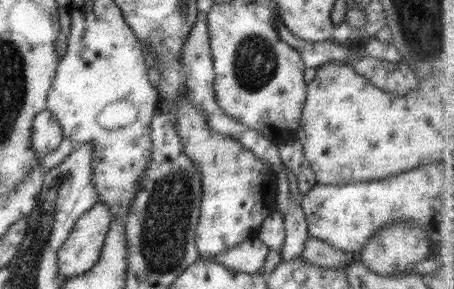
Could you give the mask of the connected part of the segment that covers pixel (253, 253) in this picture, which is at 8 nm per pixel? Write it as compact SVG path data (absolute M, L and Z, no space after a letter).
M253 238L240 242L210 259L235 272L259 273L269 251L265 244Z

